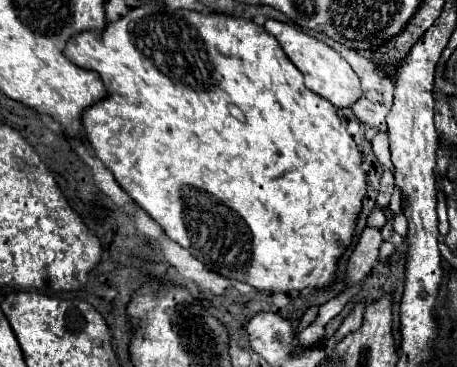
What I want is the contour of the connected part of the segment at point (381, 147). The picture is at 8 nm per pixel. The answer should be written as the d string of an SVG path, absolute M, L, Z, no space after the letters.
M377 132L377 136L373 138L371 144L373 144L373 152L375 152L377 160L379 160L385 168L393 170L393 164L391 164L391 152L389 152L389 138L387 138L387 134Z

